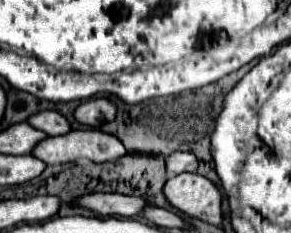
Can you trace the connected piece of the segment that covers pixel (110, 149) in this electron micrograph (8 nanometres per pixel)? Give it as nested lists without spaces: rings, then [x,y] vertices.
[[[70,131],[68,135],[50,137],[36,145],[32,151],[38,159],[46,159],[48,165],[68,163],[76,159],[90,159],[94,163],[118,161],[126,155],[122,141],[116,135],[104,131]]]

